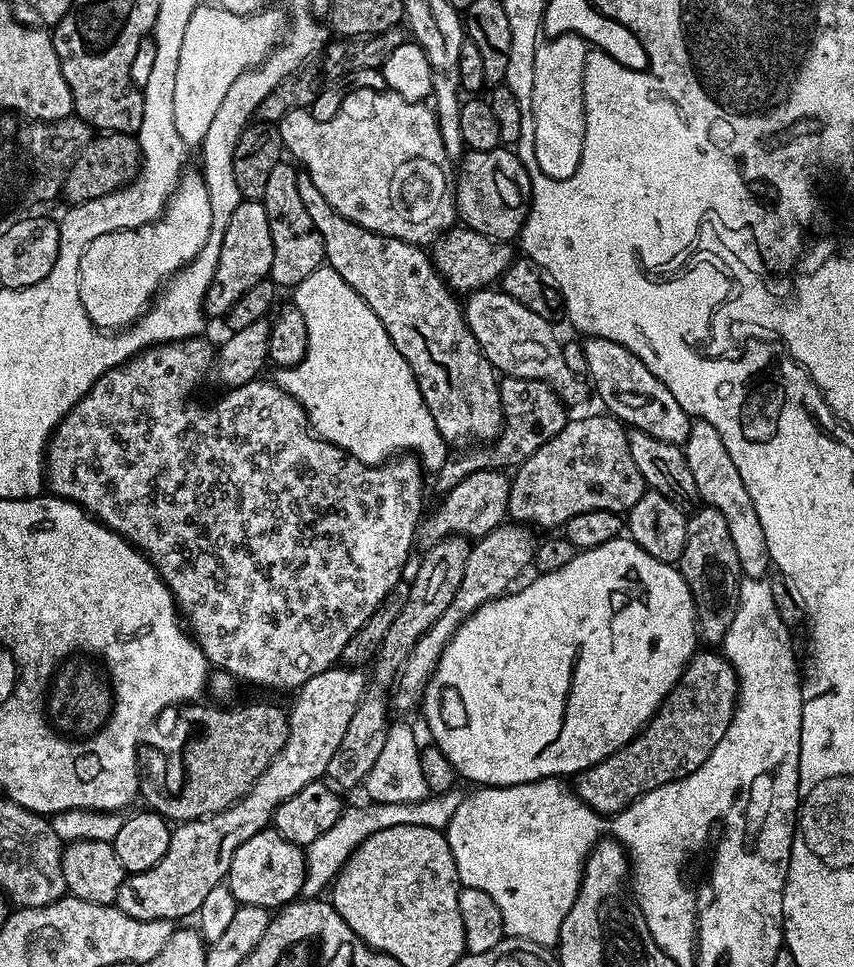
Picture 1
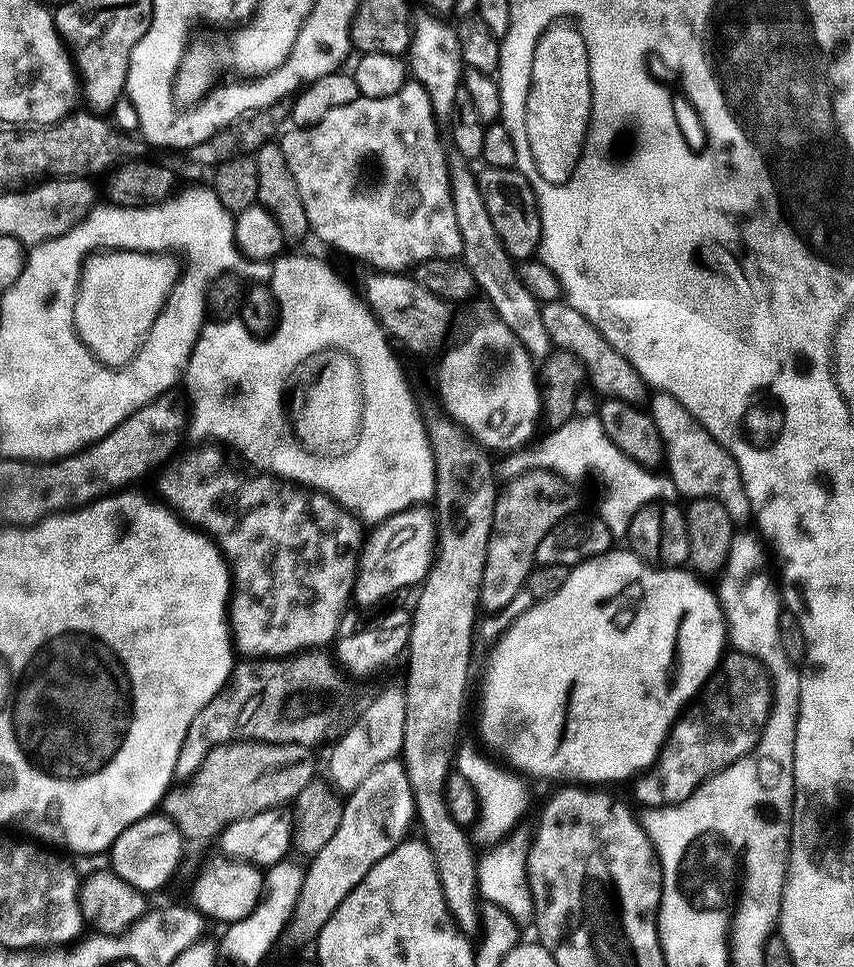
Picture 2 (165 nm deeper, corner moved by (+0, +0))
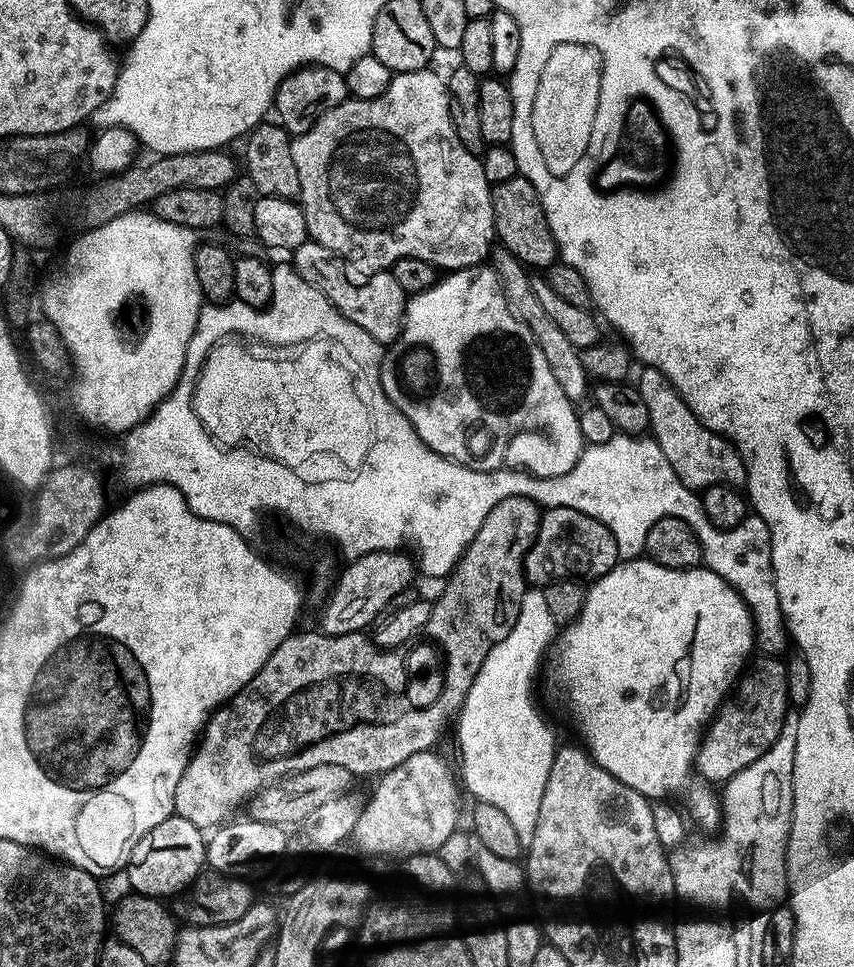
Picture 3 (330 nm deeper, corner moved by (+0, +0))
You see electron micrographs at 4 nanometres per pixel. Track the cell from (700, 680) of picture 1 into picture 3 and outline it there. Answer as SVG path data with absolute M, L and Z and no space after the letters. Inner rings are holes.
M772 654L760 659L764 660L756 665L753 663L736 681L735 688L713 716L696 752L695 771L698 776L717 786L746 770L750 762L758 762L758 758L774 746L774 738L778 738L784 718L790 711L785 661Z

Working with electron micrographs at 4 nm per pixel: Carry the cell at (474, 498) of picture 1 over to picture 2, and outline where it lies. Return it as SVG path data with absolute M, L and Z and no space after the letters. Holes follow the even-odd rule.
M413 506L379 521L364 543L360 571L354 589L355 603L368 608L403 588L419 585L432 568L434 545L438 540L438 520L428 506Z

